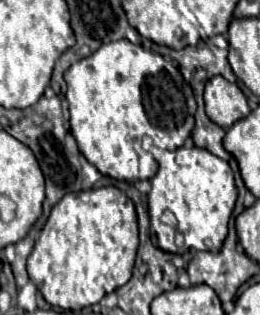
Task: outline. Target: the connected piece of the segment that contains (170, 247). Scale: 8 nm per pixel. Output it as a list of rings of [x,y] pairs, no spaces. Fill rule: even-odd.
[[[145,141],[143,145],[151,151],[159,163],[157,175],[151,179],[149,191],[149,217],[151,217],[151,239],[157,247],[169,253],[183,251],[217,251],[227,237],[227,221],[235,207],[237,189],[233,171],[227,161],[211,155],[199,147],[179,147],[175,151],[159,149]],[[175,235],[183,235],[183,247],[175,243]]]

